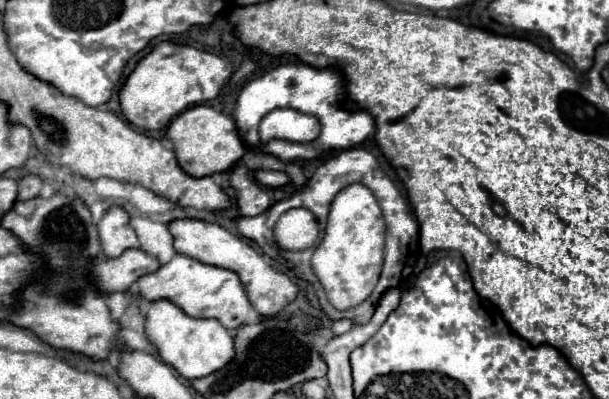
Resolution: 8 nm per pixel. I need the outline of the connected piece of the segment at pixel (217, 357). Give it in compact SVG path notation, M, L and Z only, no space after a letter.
M154 300L146 312L146 334L162 360L176 368L182 378L204 378L232 360L232 336L216 318L190 318L170 300Z

